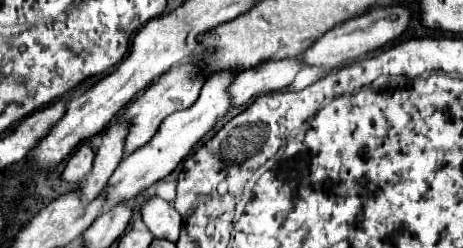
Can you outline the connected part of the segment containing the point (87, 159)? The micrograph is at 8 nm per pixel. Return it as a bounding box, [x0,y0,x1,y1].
[62,142,94,184]

